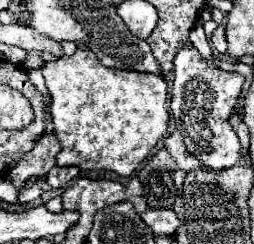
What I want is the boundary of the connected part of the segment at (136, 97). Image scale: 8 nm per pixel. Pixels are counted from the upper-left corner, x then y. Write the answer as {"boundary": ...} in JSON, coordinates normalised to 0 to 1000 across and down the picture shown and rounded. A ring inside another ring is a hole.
{"boundary":[[[303,205],[287,230],[240,230],[161,279],[177,344],[201,385],[201,467],[217,557],[240,590],[224,680],[303,680],[311,697],[445,697],[469,721],[516,721],[539,680],[587,639],[634,566],[665,549],[657,451],[657,336],[626,303],[461,287],[390,262],[358,205]]]}

